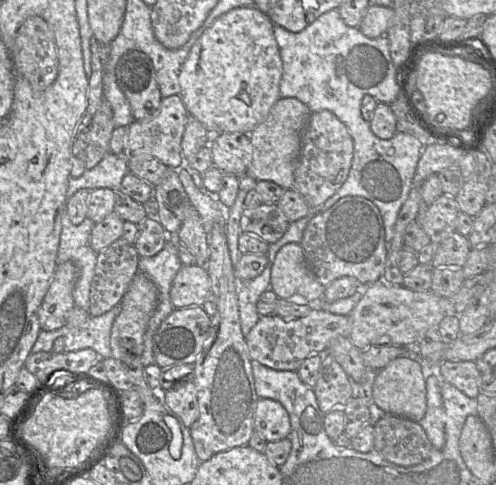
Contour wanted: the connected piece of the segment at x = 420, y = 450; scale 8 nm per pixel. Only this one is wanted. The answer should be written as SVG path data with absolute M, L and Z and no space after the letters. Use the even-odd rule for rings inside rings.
M392 414L373 424L373 434L374 449L398 466L420 464L434 449L418 422Z

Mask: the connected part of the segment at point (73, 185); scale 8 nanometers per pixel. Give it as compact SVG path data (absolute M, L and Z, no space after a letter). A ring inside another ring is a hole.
M109 151L92 169L86 169L80 177L70 177L67 199L80 189L110 188L114 191L120 190L122 189L122 180L128 172L127 160L122 155L116 155Z

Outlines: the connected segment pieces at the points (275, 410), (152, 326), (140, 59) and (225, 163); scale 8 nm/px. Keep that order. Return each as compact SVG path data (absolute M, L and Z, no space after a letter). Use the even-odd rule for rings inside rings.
M259 398L254 413L254 431L267 442L287 438L291 431L287 410L279 401Z
M170 238L163 249L152 257L140 257L139 272L144 273L158 289L158 304L144 335L143 367L154 364L153 339L161 323L175 309L170 299L170 289L182 263L178 256L178 238Z
M128 50L115 63L116 83L127 98L137 121L158 115L162 96L150 57L140 50Z
M221 133L214 142L208 145L212 153L213 166L222 173L231 173L237 177L246 174L253 153L248 133Z

